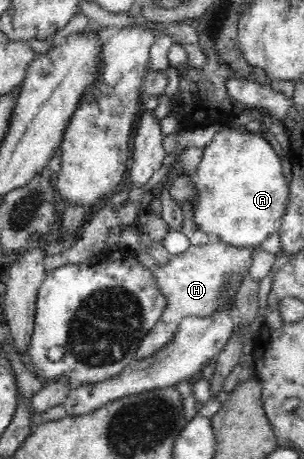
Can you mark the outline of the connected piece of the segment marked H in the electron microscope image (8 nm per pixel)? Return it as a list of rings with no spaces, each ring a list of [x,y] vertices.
[[[218,241],[216,244],[209,243],[206,246],[191,246],[183,254],[172,256],[166,263],[155,264],[148,268],[156,281],[158,291],[166,296],[166,309],[157,324],[154,324],[142,338],[134,358],[144,360],[146,356],[154,356],[166,348],[166,345],[174,340],[182,319],[189,316],[211,316],[226,300],[235,302],[237,288],[234,287],[232,292],[222,292],[222,280],[225,280],[226,276],[231,276],[238,278],[235,282],[238,284],[240,279],[247,276],[248,268],[252,264],[252,252],[252,247],[235,248],[234,245]]]

